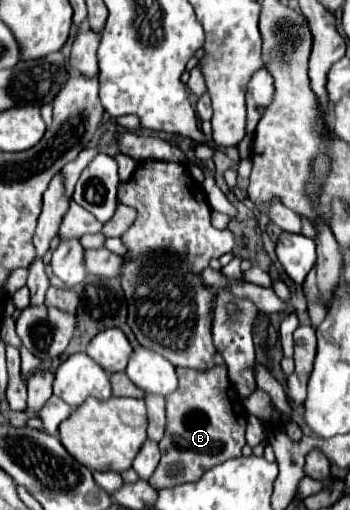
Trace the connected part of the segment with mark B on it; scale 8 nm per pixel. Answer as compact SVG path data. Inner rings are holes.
M226 365L222 367L212 367L212 369L204 369L204 371L196 371L196 369L176 369L178 373L178 389L168 395L166 399L166 433L164 439L160 441L160 465L156 467L154 475L150 477L150 485L154 489L166 489L166 487L176 487L188 481L196 481L202 473L206 473L208 469L228 461L228 459L236 459L242 455L242 447L246 445L244 433L246 433L246 409L242 405L242 399L238 395L238 391L232 387L230 379L228 379L228 369Z

